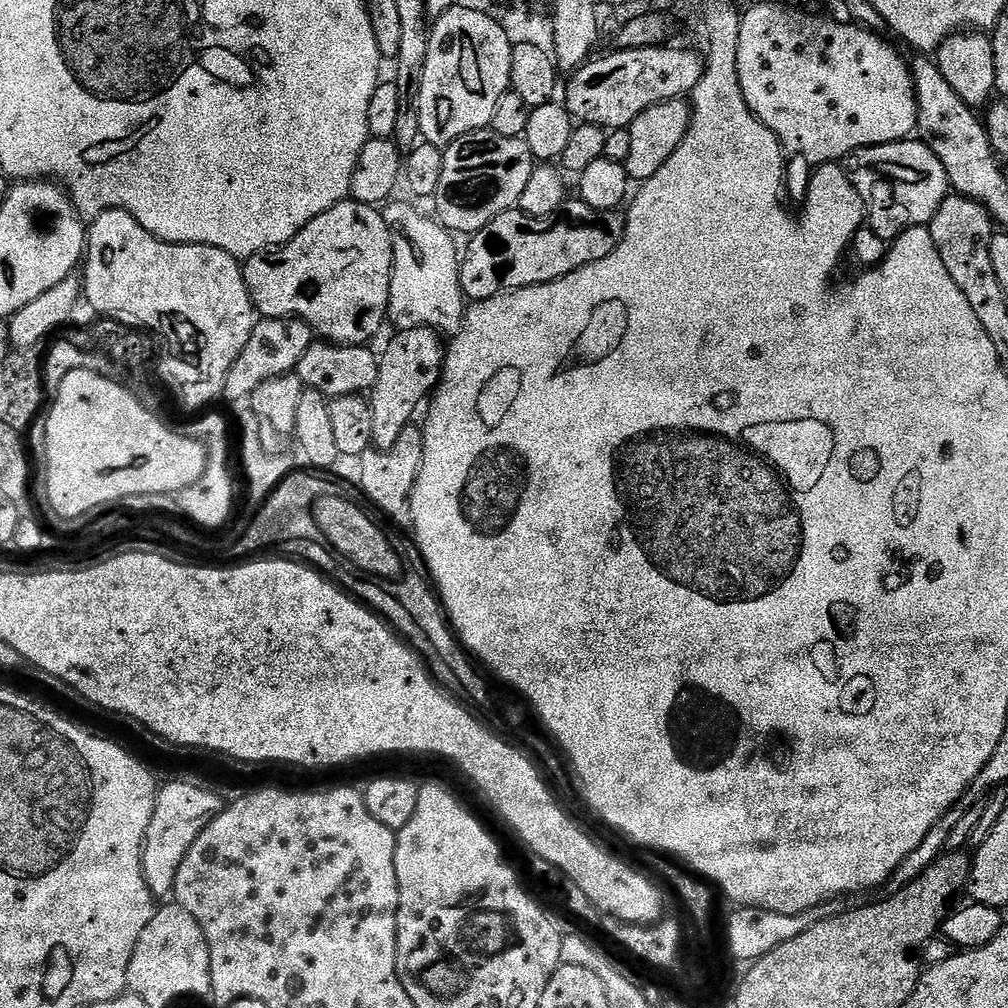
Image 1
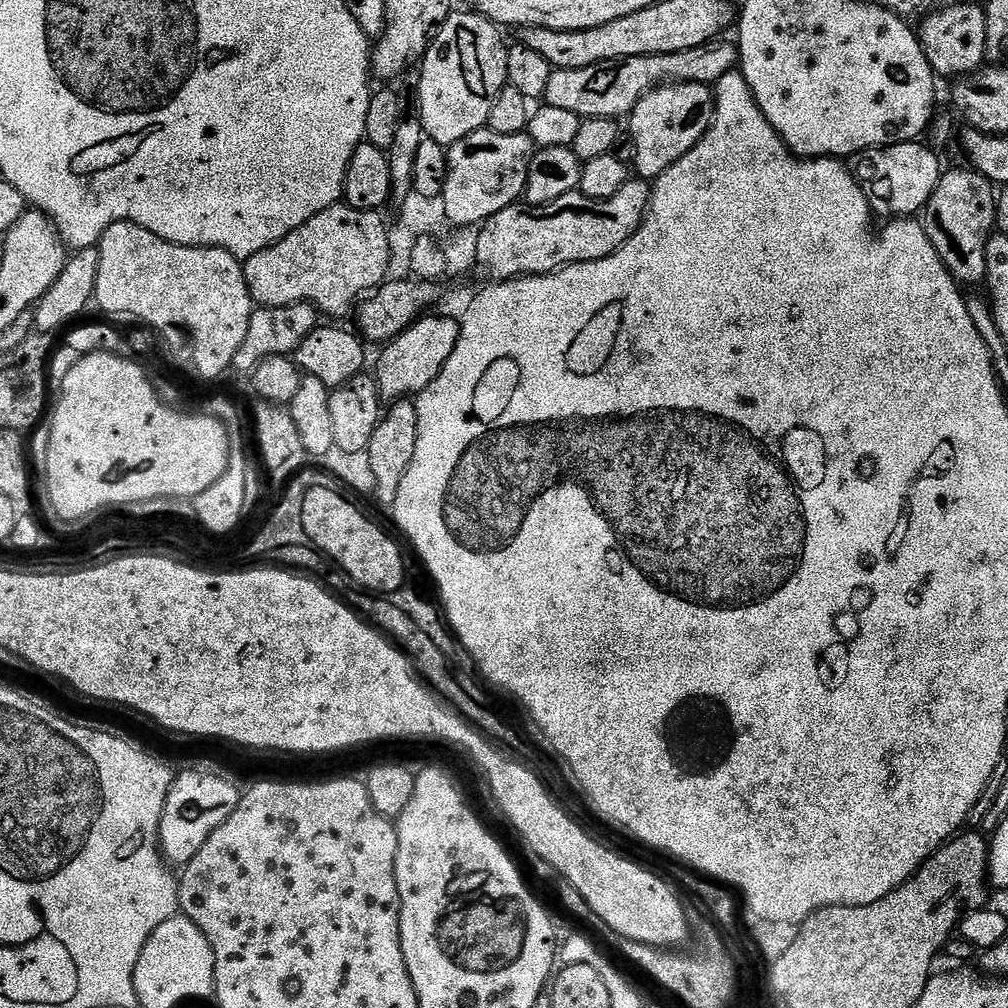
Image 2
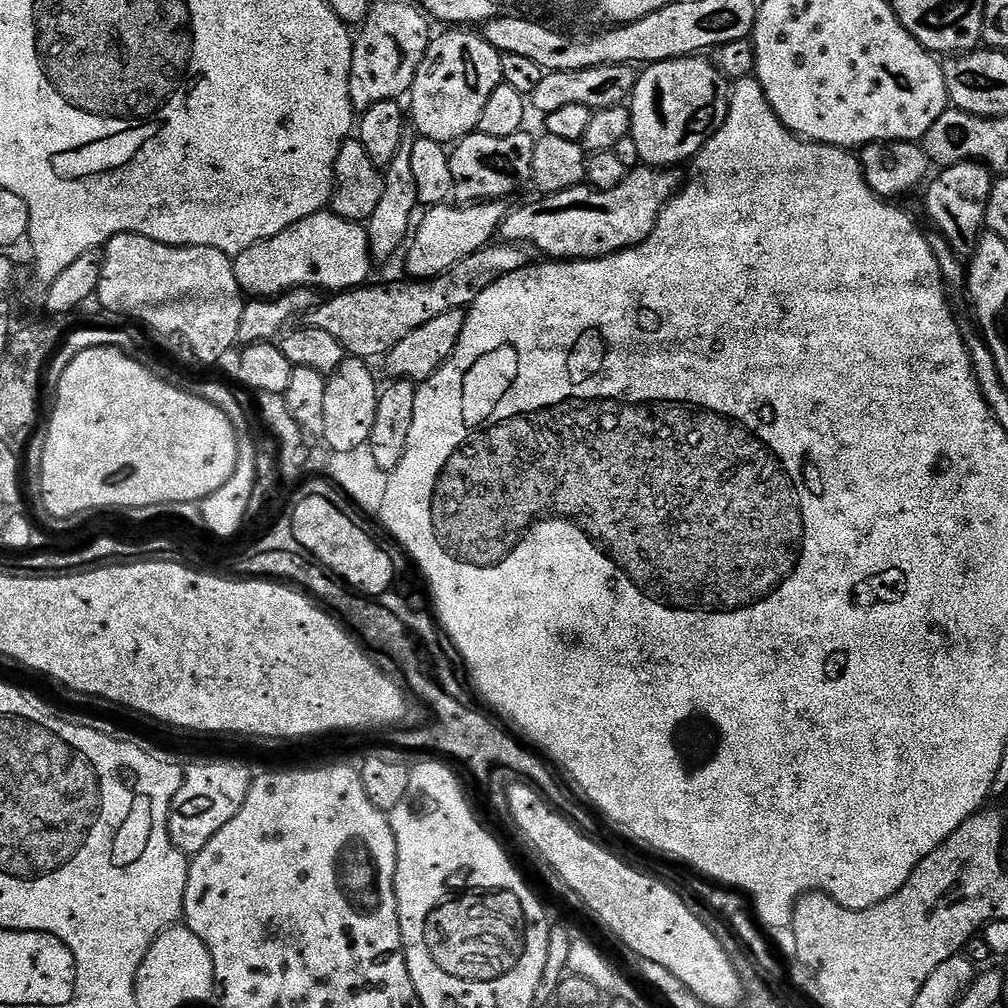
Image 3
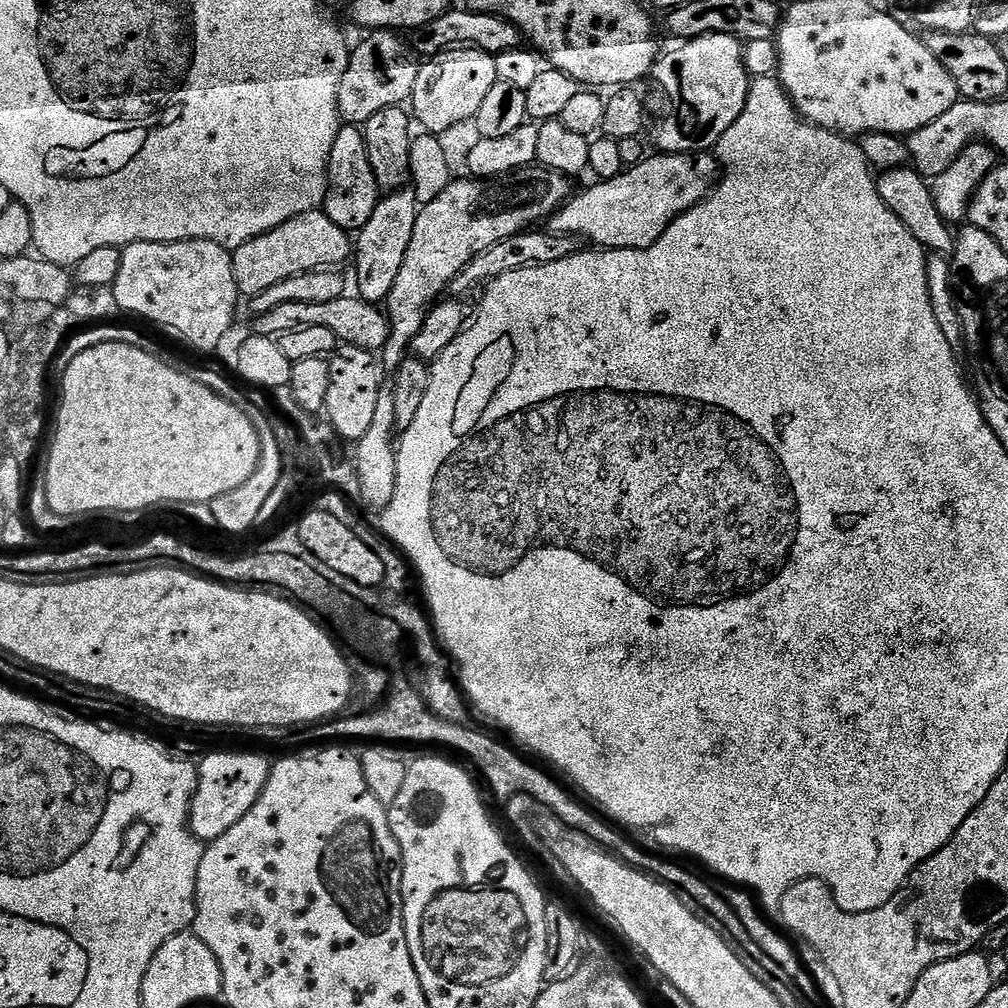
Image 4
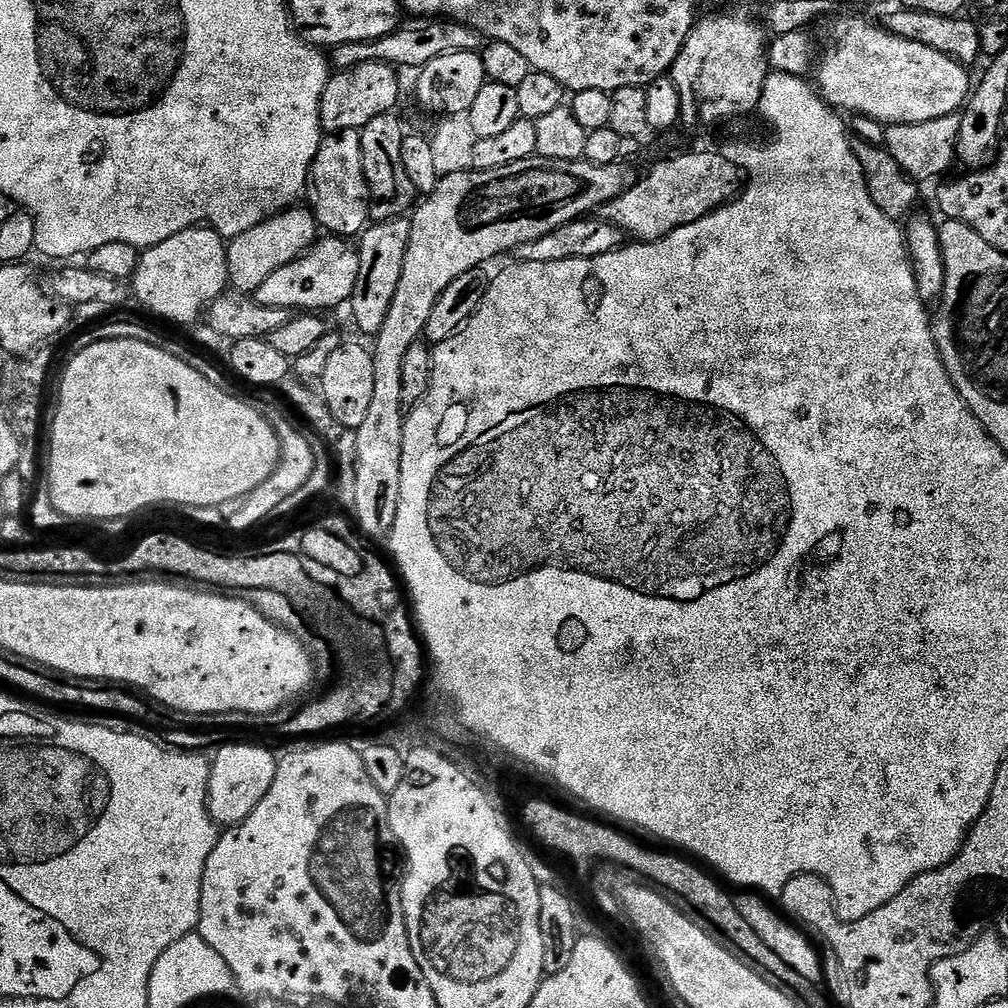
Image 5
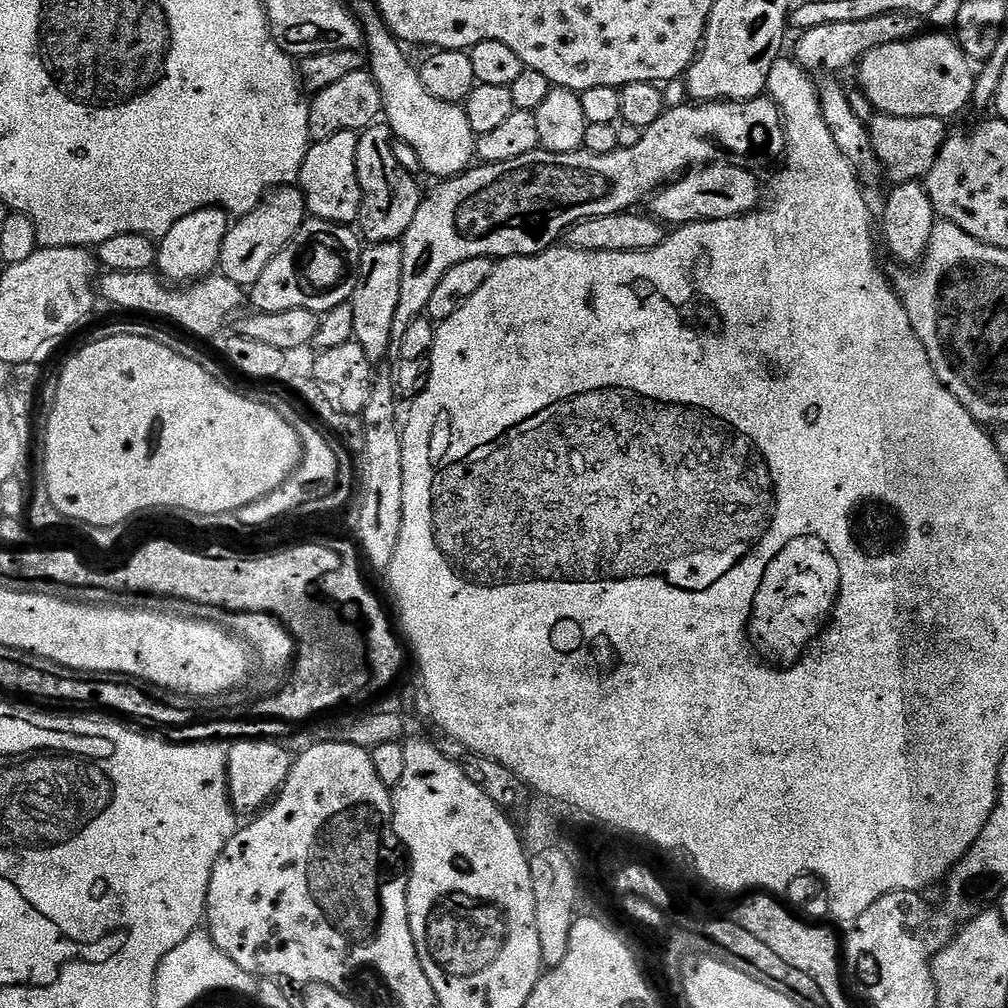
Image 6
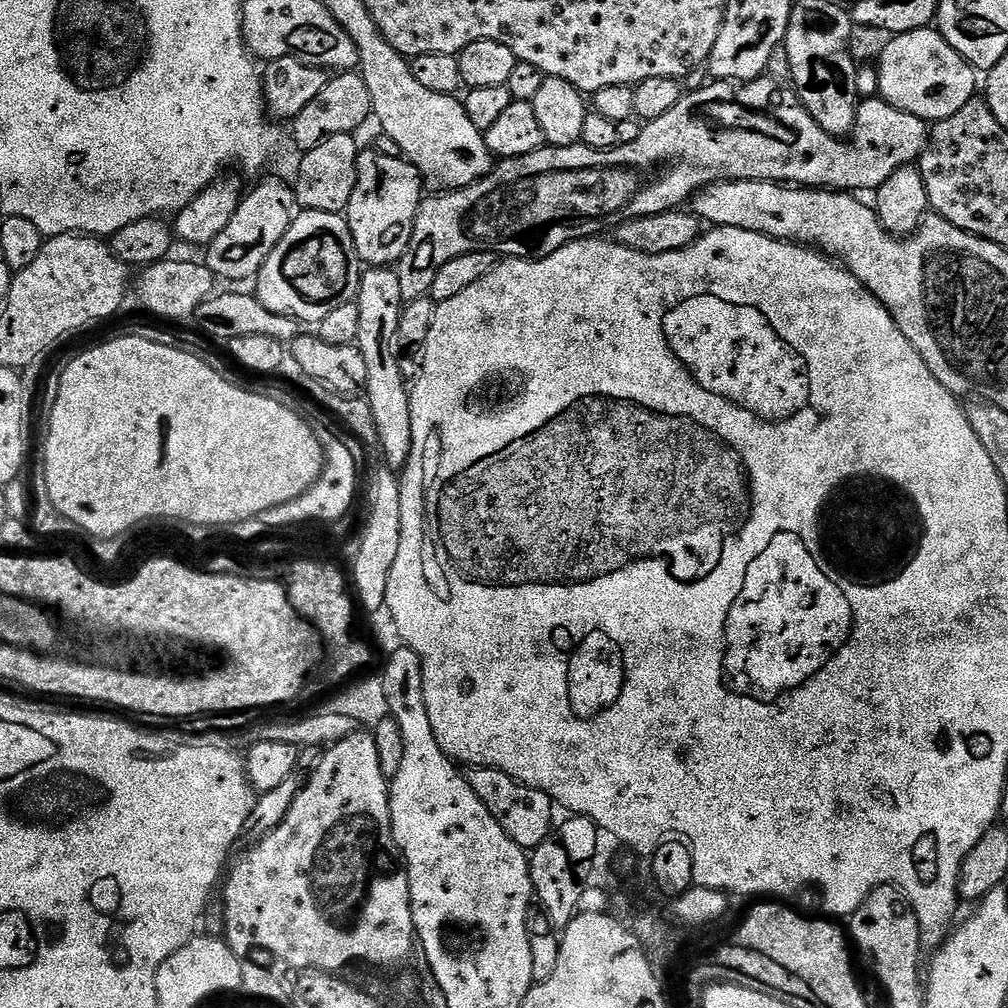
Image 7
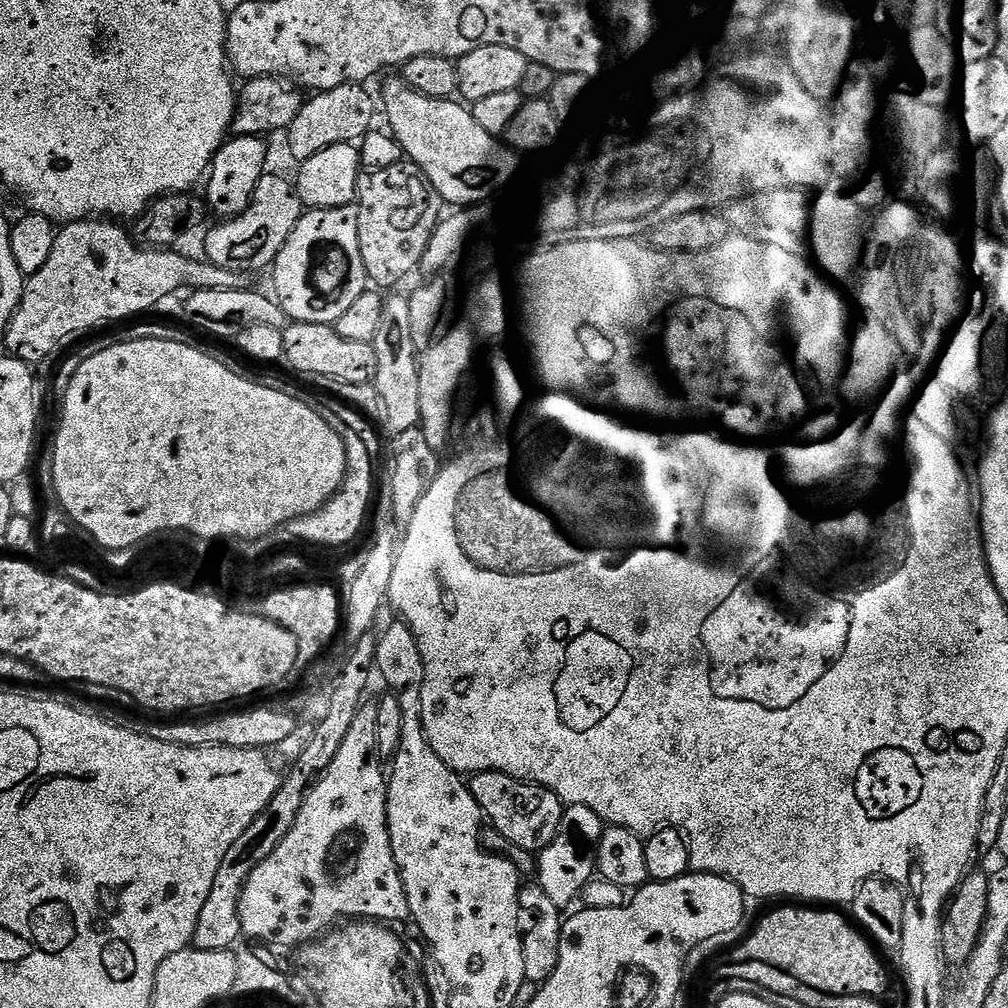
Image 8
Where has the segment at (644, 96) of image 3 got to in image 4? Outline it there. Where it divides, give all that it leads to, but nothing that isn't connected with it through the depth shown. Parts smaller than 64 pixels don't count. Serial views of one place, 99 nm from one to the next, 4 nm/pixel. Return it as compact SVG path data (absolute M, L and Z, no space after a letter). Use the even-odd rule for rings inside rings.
M706 34L695 36L692 40L683 41L673 52L665 51L657 60L654 69L654 80L660 83L662 91L668 95L668 104L672 109L668 117L660 124L656 132L656 144L661 153L670 152L708 152L715 149L717 142L738 122L746 110L750 77L744 65L744 44L730 34Z

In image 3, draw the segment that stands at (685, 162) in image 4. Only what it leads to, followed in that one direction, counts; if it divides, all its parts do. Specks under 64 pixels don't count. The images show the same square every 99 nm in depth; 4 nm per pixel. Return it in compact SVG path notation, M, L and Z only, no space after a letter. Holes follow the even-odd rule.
M637 166L629 171L622 186L614 186L614 190L599 192L597 188L581 186L545 195L541 204L513 207L500 223L499 239L513 246L527 246L532 250L537 248L544 255L541 257L551 258L556 262L596 260L599 256L613 256L614 253L623 252L626 248L635 248L656 229L661 210L681 187L682 180L672 172L675 171L664 166Z

